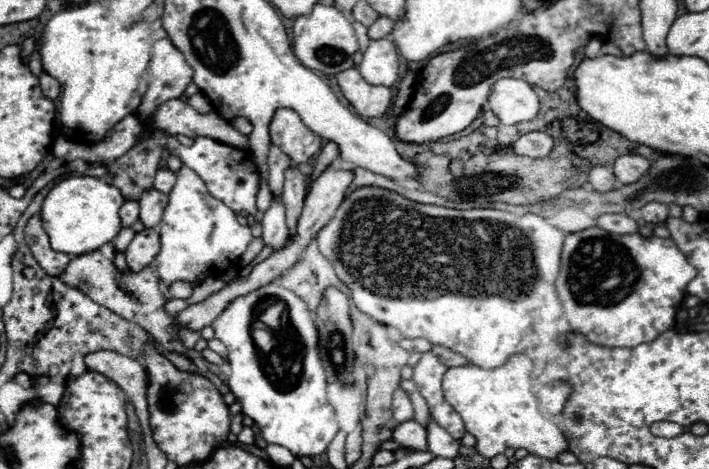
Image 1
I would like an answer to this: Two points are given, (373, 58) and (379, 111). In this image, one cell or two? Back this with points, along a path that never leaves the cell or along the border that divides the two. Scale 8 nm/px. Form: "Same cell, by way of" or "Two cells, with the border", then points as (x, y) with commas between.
Two cells, with the border (356, 66), (358, 72), (360, 72), (368, 84), (385, 86), (392, 89)

